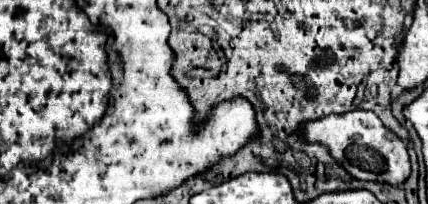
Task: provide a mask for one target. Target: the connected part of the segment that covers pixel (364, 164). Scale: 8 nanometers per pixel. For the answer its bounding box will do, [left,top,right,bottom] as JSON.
[304,111,410,185]

